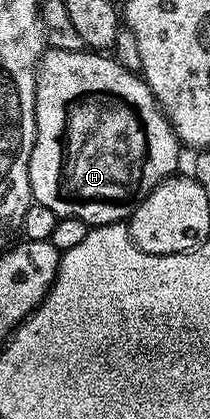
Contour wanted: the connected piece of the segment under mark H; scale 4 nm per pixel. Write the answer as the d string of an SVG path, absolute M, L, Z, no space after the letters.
M50 49L43 54L38 65L34 89L34 148L30 158L30 194L33 202L48 205L48 209L52 209L52 213L56 213L61 218L79 219L90 227L103 227L109 223L129 220L138 203L144 201L144 197L148 197L148 193L156 189L158 183L163 183L179 170L178 147L180 148L180 140L178 134L174 132L173 123L166 118L166 112L158 106L158 100L154 98L141 74L129 71L127 67L118 63L117 58L109 54L95 53L90 49L85 51Z

